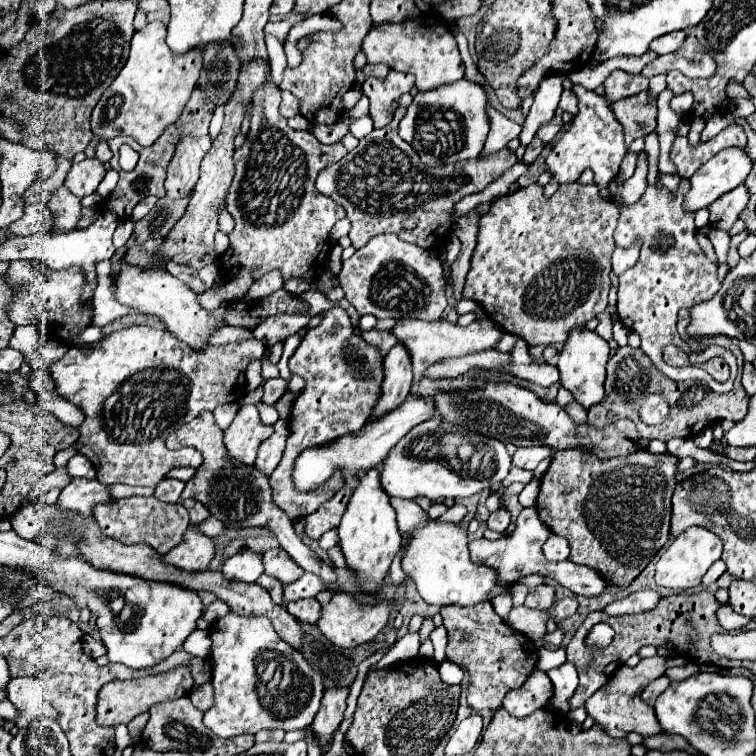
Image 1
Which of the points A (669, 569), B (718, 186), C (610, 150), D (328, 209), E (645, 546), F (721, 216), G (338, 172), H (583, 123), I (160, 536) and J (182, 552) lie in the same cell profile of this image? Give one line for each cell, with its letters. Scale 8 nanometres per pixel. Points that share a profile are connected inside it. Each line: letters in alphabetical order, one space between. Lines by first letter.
A
B
C H
D
E
F
G
I
J

